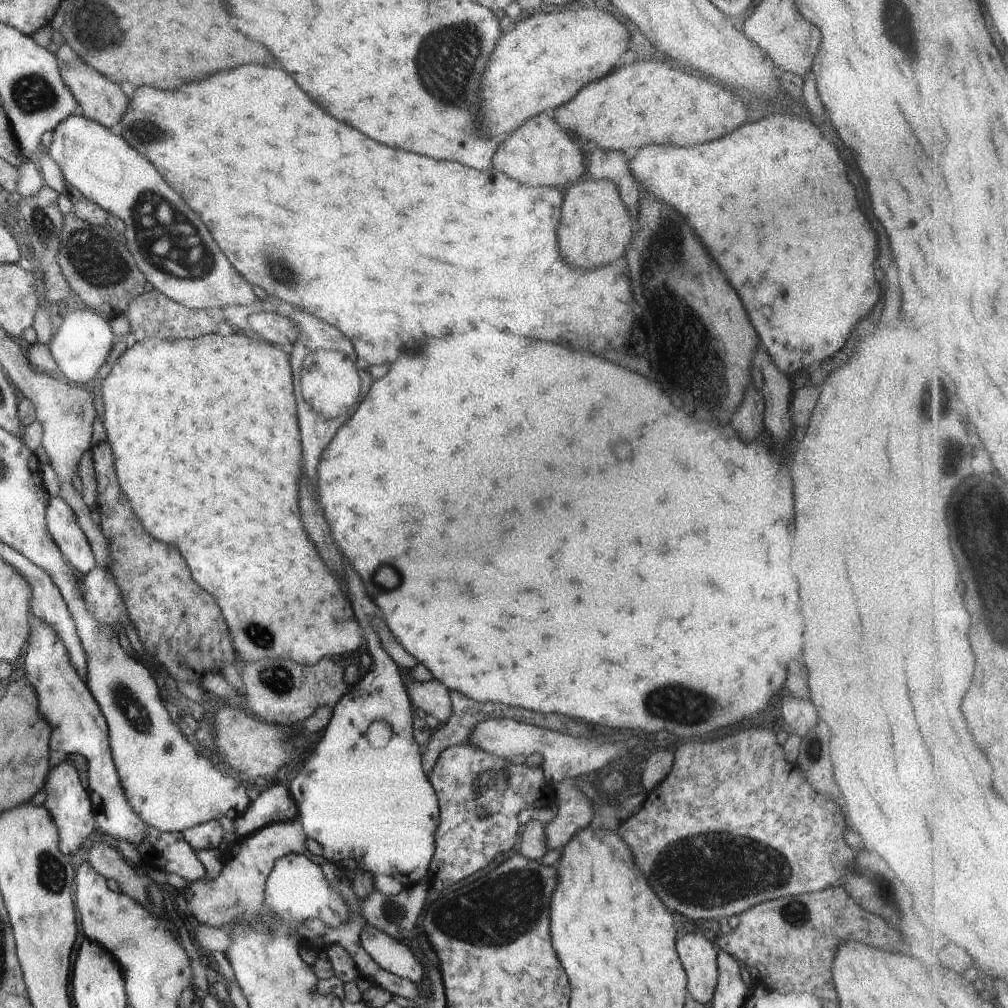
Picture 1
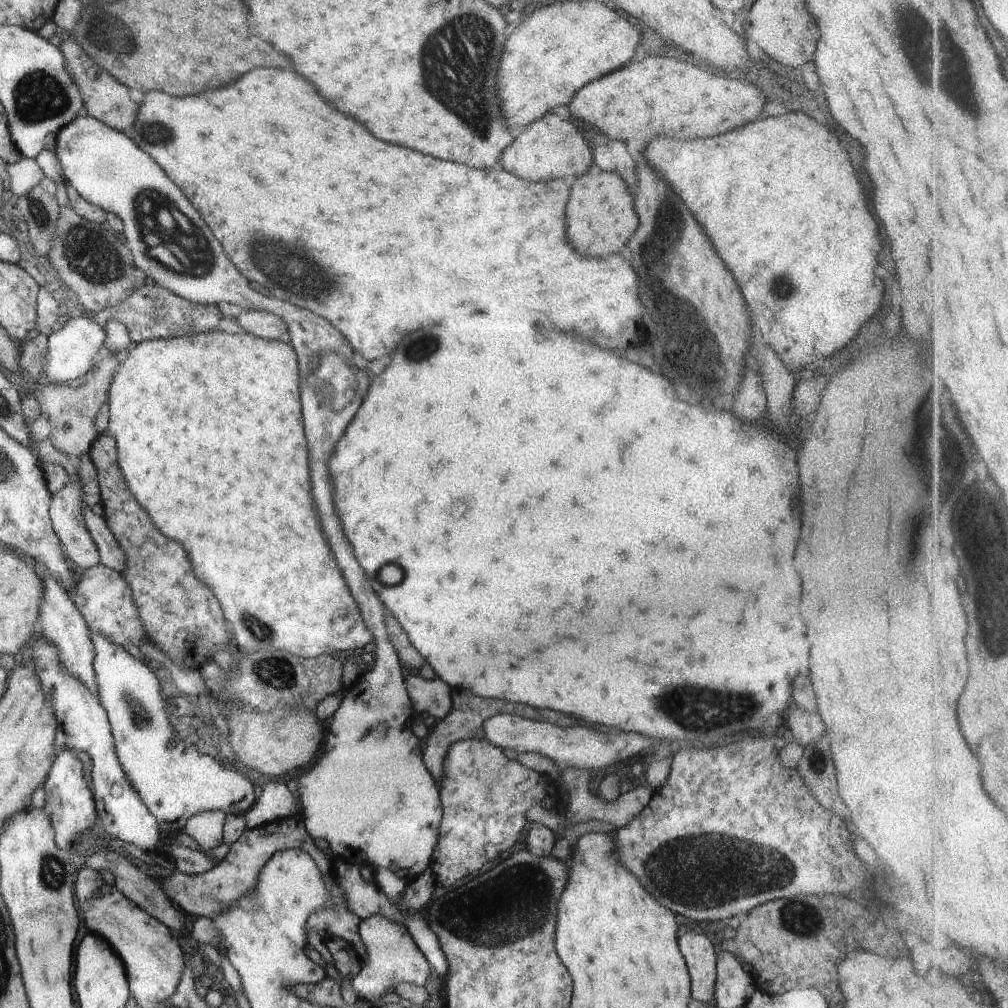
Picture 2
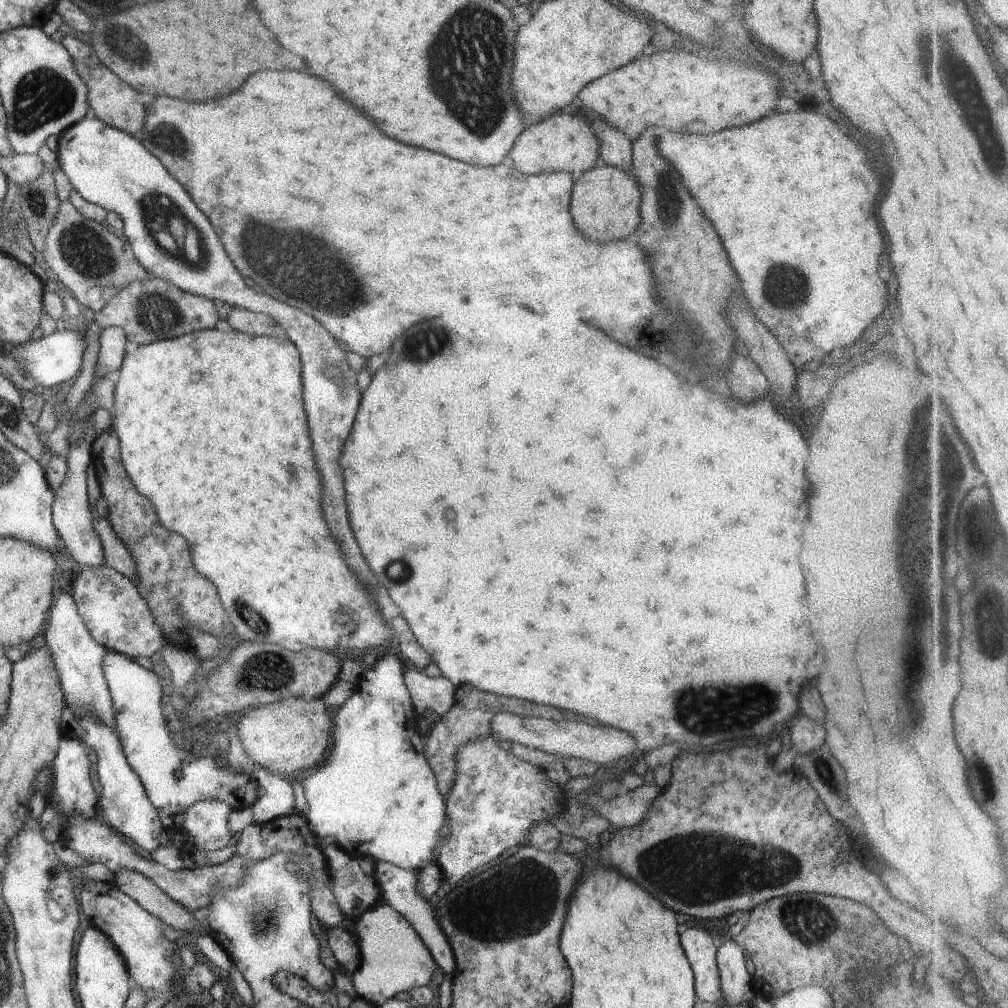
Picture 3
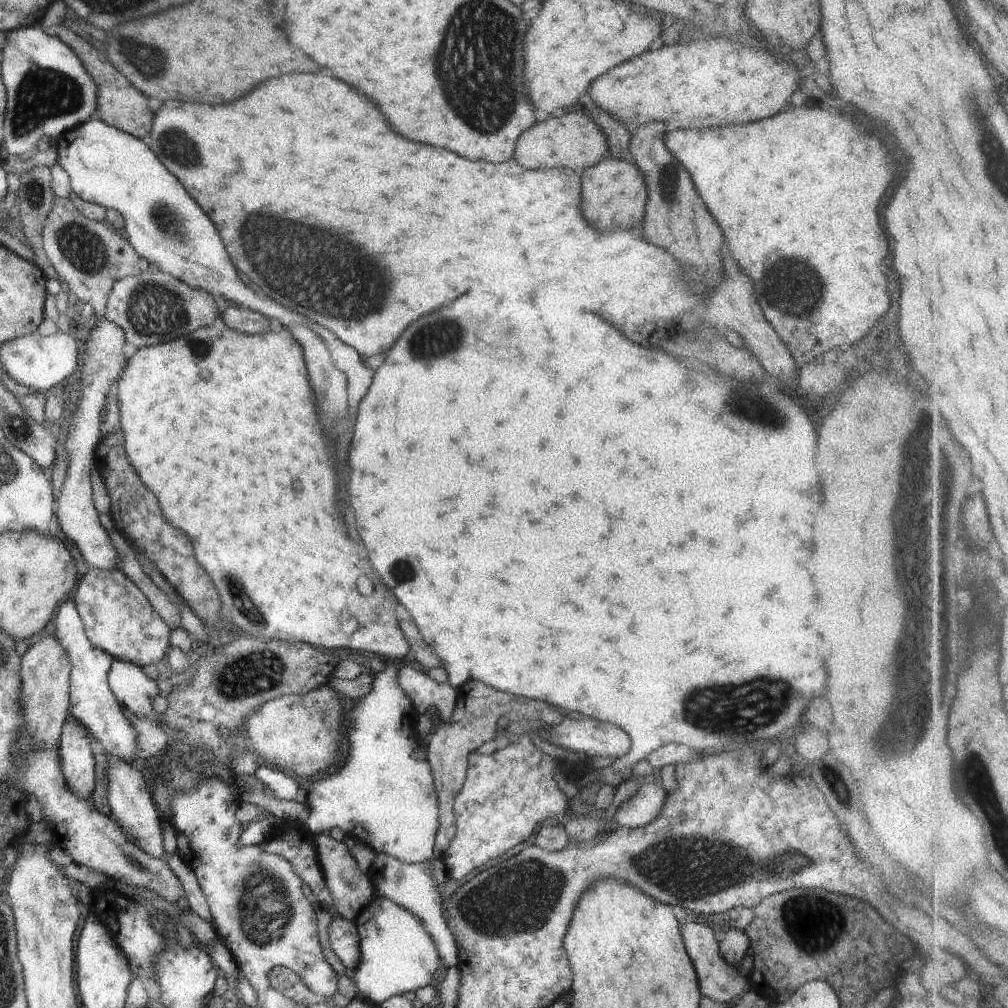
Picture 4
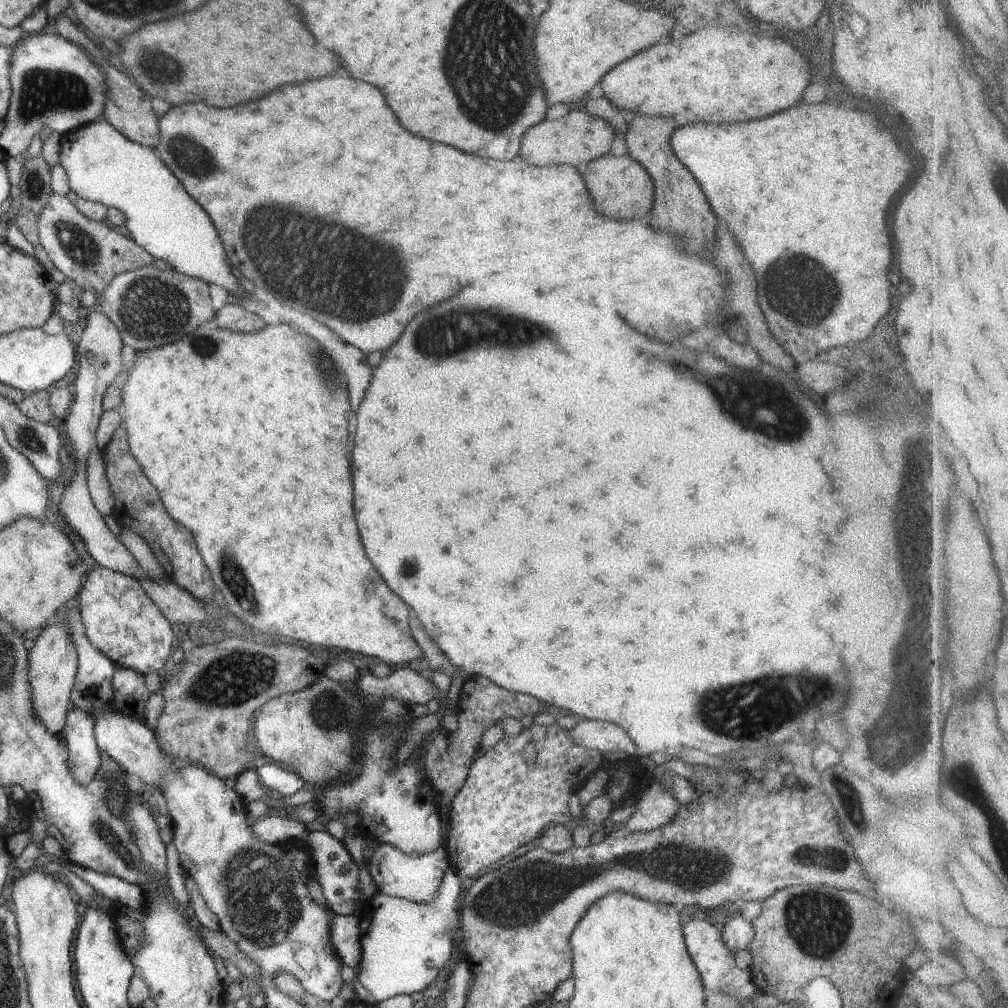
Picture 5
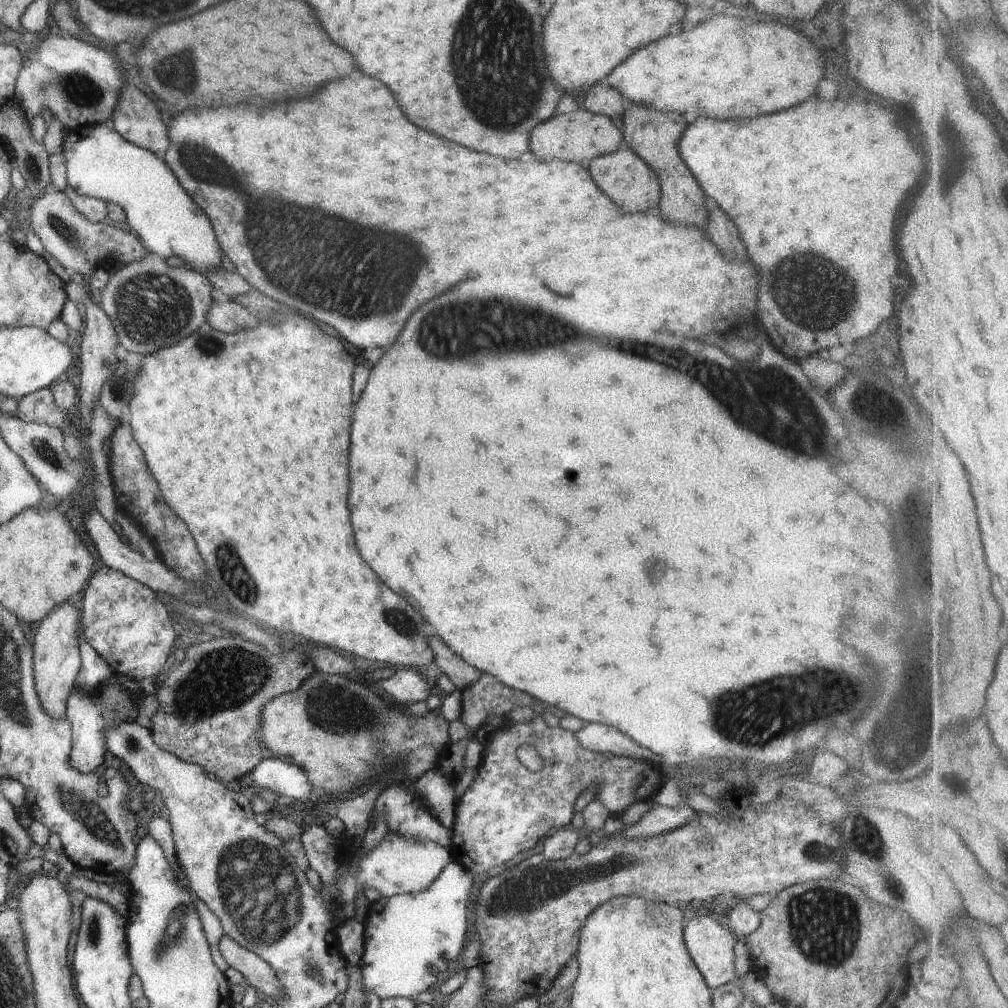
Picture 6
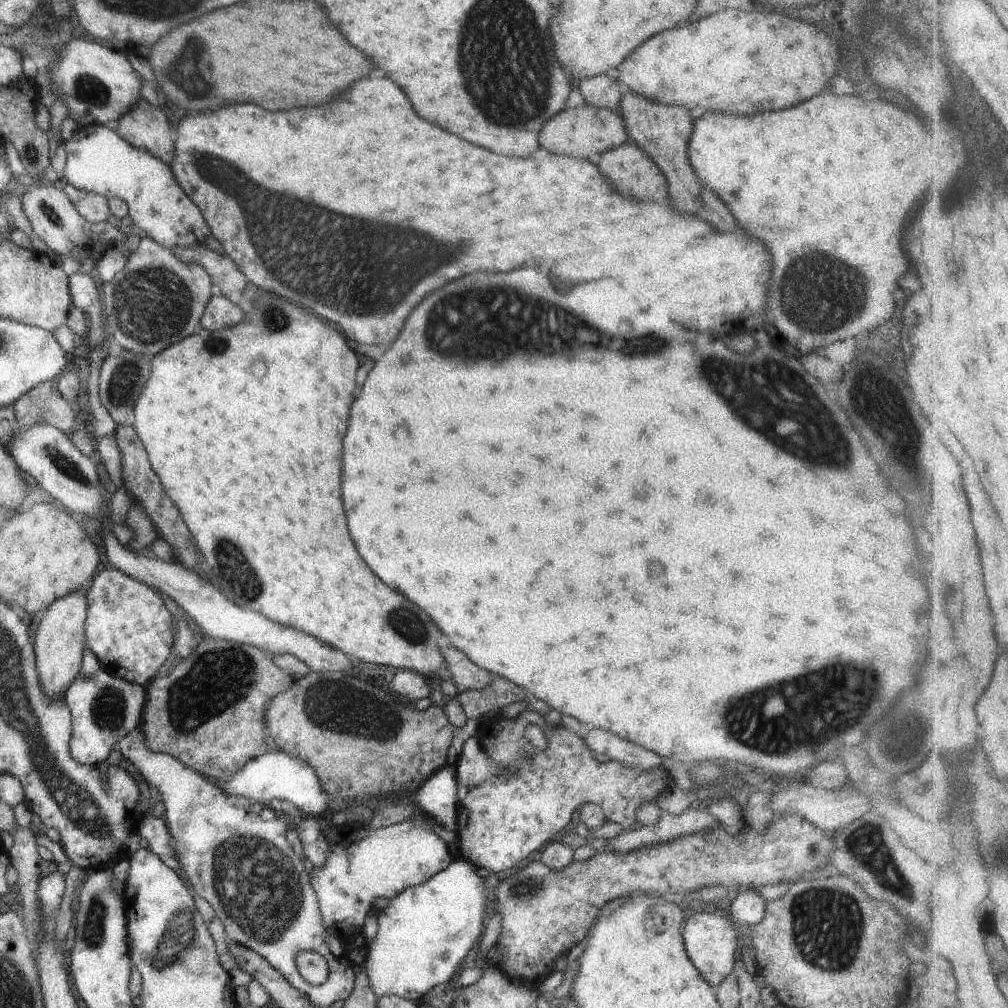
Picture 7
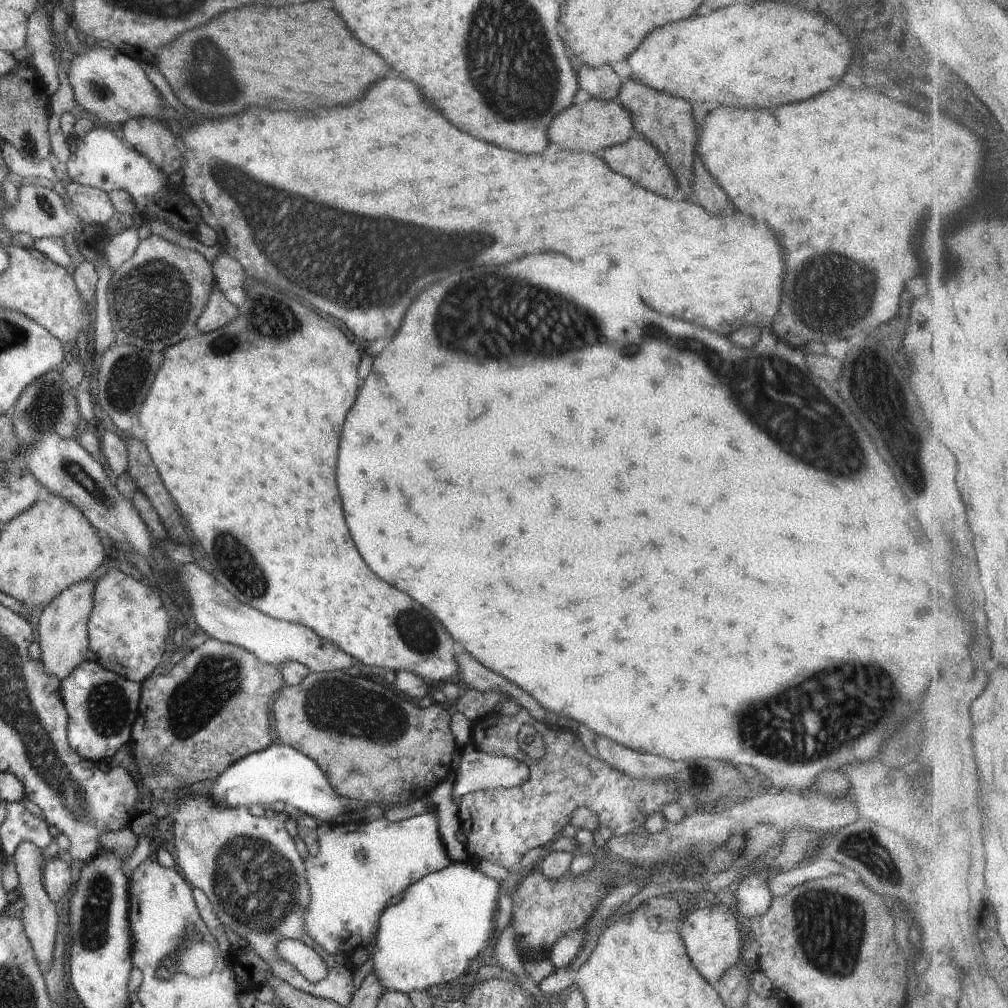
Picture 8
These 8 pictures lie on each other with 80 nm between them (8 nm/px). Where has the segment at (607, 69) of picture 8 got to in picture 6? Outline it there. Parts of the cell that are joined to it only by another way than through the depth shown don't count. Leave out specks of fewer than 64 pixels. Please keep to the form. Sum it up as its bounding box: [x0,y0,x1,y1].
[582,82,626,125]

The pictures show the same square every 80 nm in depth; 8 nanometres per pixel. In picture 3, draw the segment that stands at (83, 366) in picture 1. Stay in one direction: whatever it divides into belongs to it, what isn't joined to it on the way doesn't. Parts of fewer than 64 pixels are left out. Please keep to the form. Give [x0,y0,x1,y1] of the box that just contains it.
[7,330,86,388]

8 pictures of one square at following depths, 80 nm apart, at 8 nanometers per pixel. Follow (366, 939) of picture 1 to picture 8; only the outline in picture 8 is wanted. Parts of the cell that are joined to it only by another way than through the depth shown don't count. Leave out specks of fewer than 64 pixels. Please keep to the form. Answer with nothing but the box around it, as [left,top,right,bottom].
[372,860,500,996]

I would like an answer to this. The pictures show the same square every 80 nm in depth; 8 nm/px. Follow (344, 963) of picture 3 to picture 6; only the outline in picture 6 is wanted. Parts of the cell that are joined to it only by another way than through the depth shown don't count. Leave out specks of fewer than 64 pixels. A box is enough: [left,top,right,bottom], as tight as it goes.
[334,919,364,967]

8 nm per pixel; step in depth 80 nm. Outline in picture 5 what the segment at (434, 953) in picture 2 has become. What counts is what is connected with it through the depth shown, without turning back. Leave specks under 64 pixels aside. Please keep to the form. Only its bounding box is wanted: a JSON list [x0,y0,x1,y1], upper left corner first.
[368,846,450,904]

